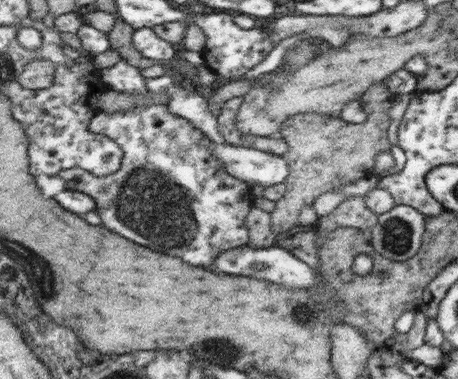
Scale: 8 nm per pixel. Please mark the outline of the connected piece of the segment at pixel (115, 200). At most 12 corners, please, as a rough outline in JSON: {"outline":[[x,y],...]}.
{"outline":[[158,102],[98,113],[124,153],[60,171],[104,227],[212,267],[256,187]]}

